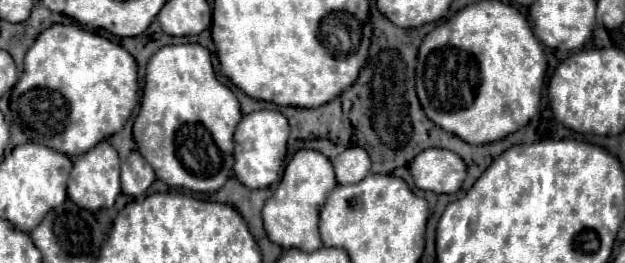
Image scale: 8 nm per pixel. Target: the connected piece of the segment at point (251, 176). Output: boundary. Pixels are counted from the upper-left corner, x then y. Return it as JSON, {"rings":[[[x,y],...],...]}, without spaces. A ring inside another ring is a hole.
{"rings":[[[260,110],[246,114],[234,132],[234,176],[246,188],[268,188],[278,180],[278,172],[286,158],[286,142],[288,142],[288,120],[278,110]]]}

